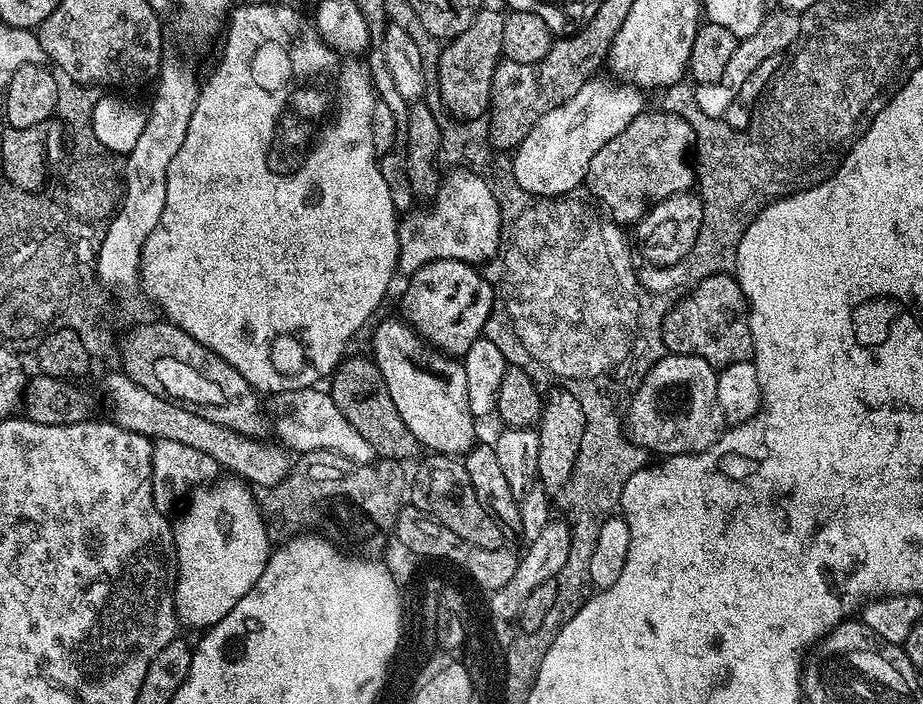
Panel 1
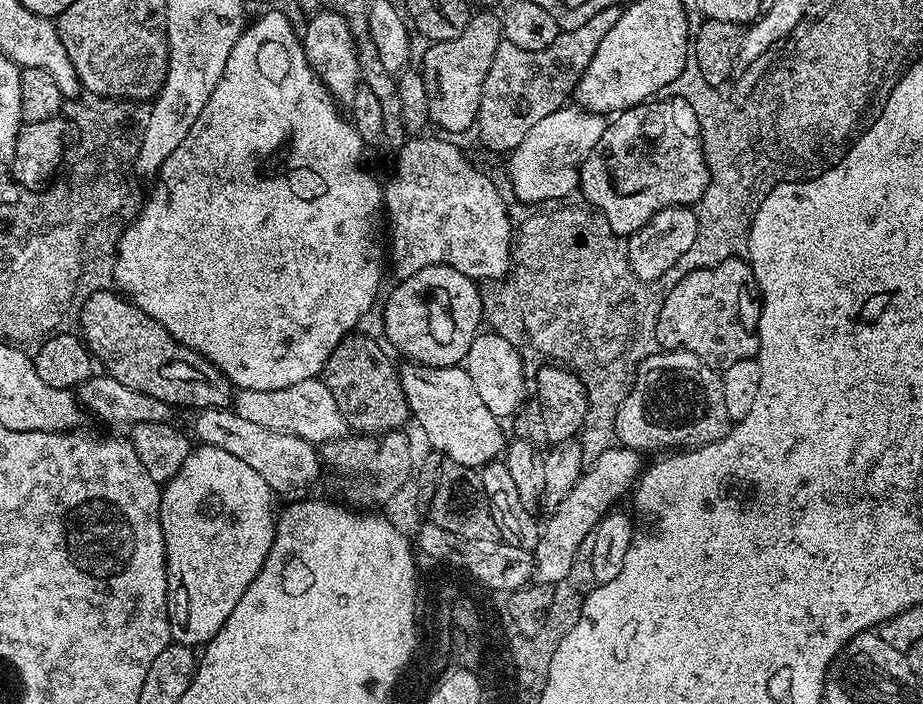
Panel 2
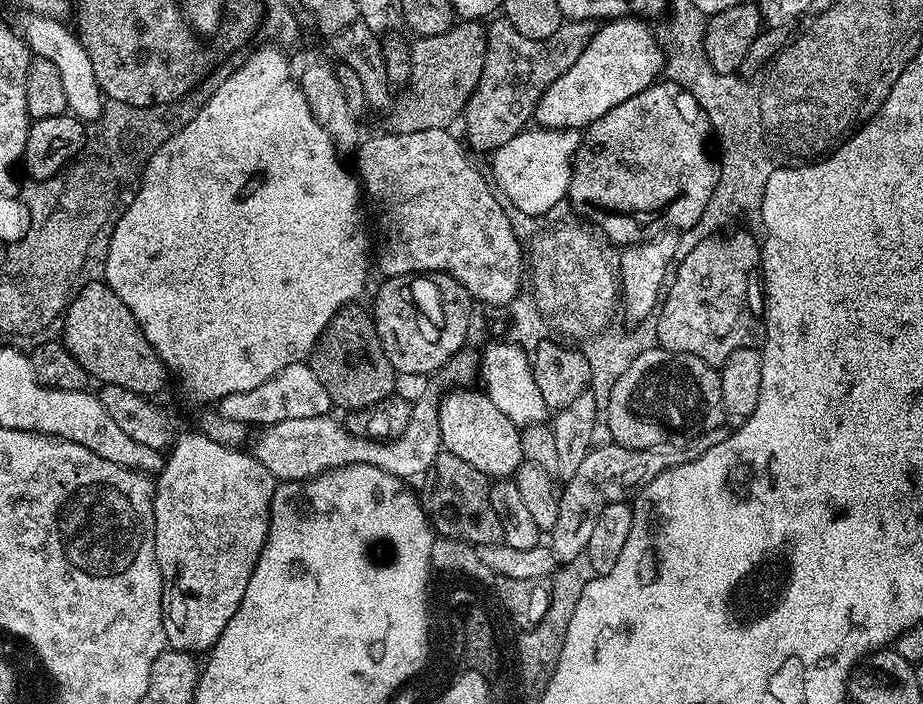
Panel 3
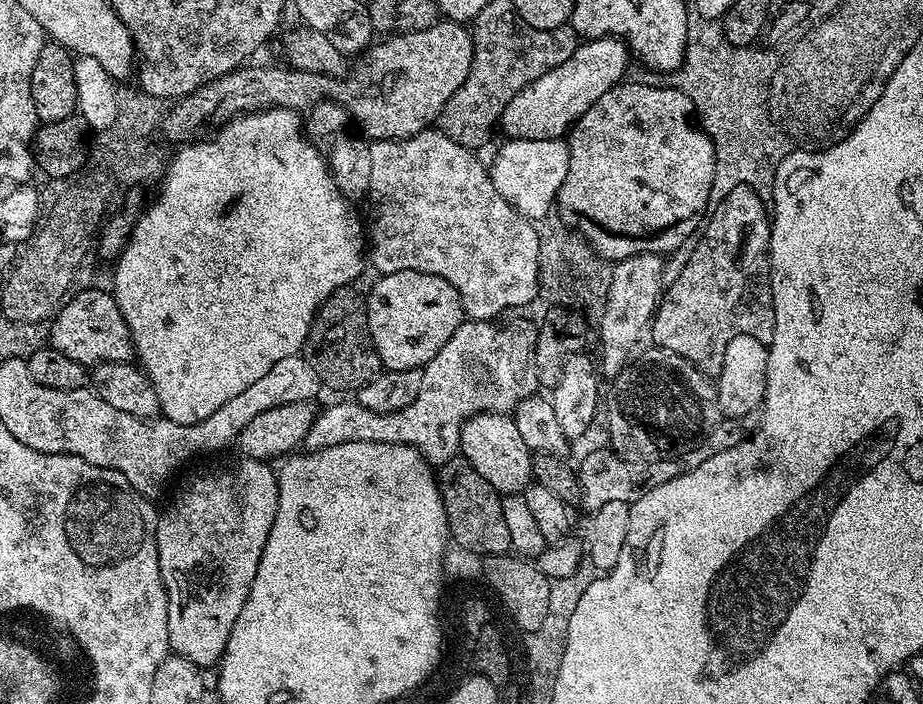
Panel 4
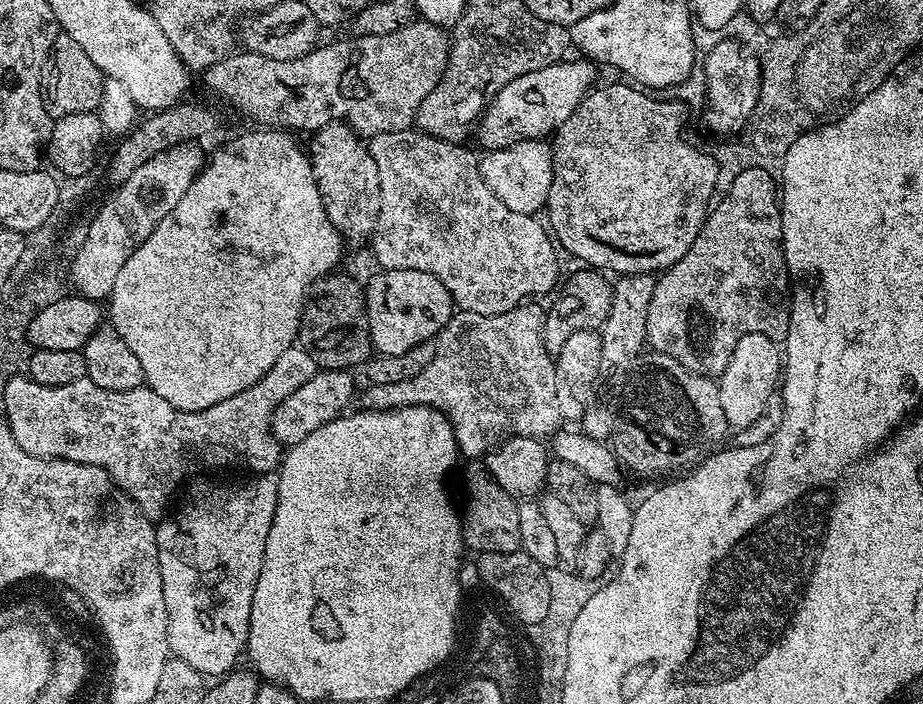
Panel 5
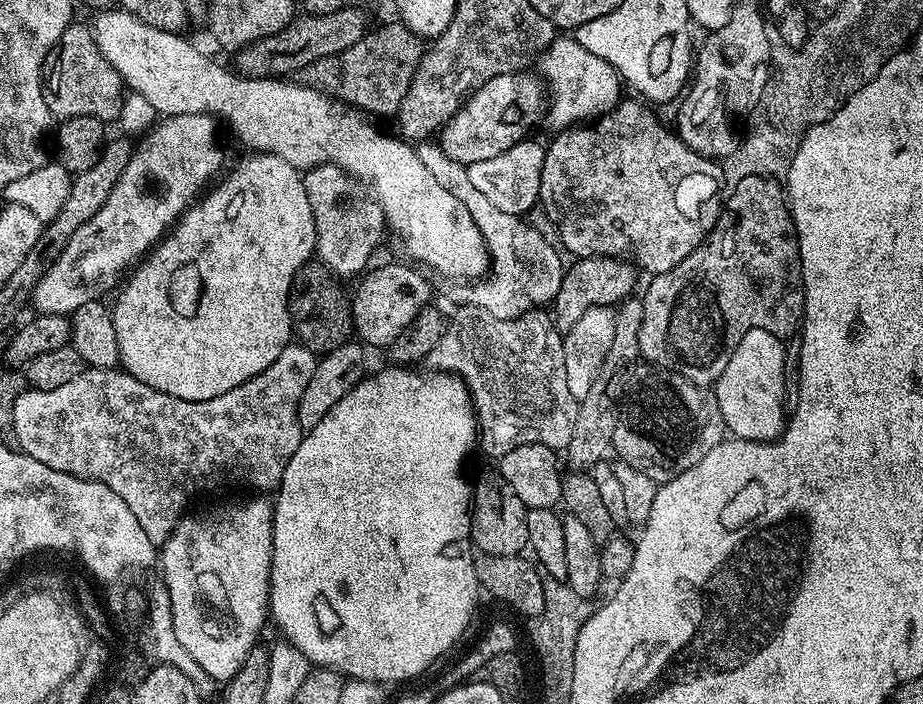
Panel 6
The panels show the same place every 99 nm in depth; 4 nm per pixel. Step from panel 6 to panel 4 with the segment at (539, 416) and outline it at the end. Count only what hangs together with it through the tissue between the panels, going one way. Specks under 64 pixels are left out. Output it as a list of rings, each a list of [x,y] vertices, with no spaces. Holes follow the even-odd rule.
[[[465,319],[464,323],[458,326],[458,330],[454,330],[454,334],[450,334],[450,342],[446,342],[446,346],[442,346],[442,350],[438,350],[438,354],[434,354],[434,358],[430,363],[424,365],[428,374],[424,379],[423,391],[420,391],[419,399],[416,403],[412,404],[411,408],[408,408],[407,412],[403,412],[402,416],[392,416],[385,418],[385,416],[375,416],[371,412],[363,412],[362,408],[358,408],[354,404],[340,404],[339,407],[332,408],[331,412],[327,412],[323,419],[318,422],[314,422],[310,426],[309,433],[306,434],[303,440],[303,447],[308,450],[315,450],[318,448],[325,448],[326,446],[338,446],[339,444],[352,444],[356,440],[369,441],[372,437],[376,439],[383,439],[384,437],[389,440],[411,440],[413,443],[419,443],[420,448],[427,452],[428,456],[432,460],[445,460],[445,457],[449,455],[452,450],[459,446],[460,435],[462,434],[462,426],[469,423],[473,418],[480,415],[481,412],[503,412],[505,414],[511,413],[516,407],[518,407],[523,400],[528,399],[537,391],[538,381],[536,378],[536,365],[534,363],[534,336],[533,333],[528,333],[524,328],[499,328],[499,323],[490,320],[470,320]]]

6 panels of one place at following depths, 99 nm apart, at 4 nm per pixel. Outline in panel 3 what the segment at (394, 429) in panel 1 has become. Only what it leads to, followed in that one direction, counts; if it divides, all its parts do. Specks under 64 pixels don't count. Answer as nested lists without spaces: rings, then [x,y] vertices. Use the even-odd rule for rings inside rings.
[[[353,302],[334,316],[324,327],[320,340],[312,350],[315,356],[315,369],[320,380],[328,385],[336,400],[346,405],[362,405],[378,400],[384,393],[398,387],[398,373],[396,367],[386,358],[386,350],[378,338],[376,321],[372,319],[371,311],[367,307],[359,308],[359,303]]]

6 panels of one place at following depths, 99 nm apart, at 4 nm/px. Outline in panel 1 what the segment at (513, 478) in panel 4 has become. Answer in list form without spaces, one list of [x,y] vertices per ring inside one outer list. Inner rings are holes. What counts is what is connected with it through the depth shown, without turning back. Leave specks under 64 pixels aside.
[[[401,319],[384,320],[376,328],[371,351],[376,365],[382,370],[390,398],[402,414],[402,422],[419,443],[433,448],[434,451],[459,457],[472,451],[477,443],[477,417],[473,415],[468,401],[466,370],[459,359],[443,354],[432,354],[429,360],[416,356],[417,337],[413,329]]]

